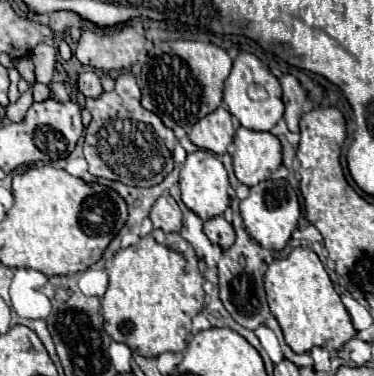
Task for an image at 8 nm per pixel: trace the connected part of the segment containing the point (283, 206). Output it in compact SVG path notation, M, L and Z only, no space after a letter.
M263 180L257 186L251 186L251 192L245 200L239 204L241 216L245 222L247 232L269 250L283 250L287 240L291 238L291 232L297 228L297 222L301 218L301 208L297 194L293 186L287 180Z

